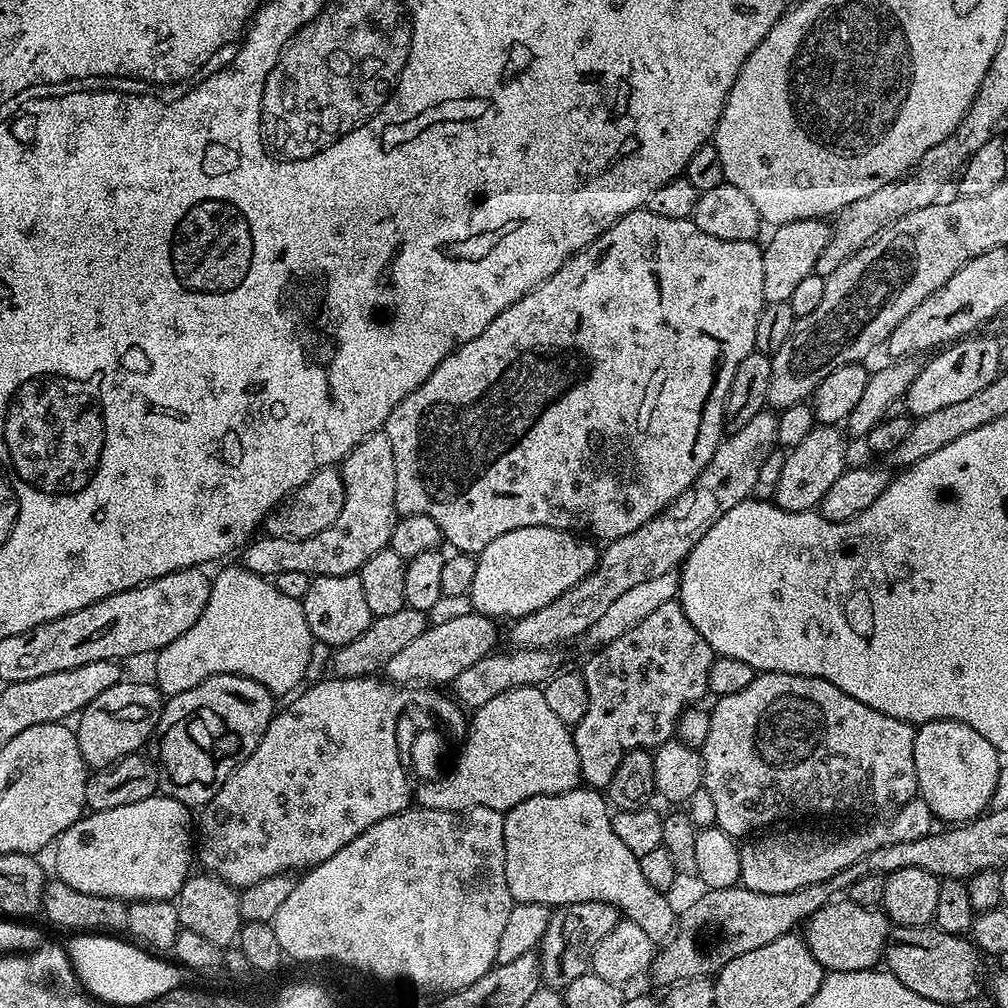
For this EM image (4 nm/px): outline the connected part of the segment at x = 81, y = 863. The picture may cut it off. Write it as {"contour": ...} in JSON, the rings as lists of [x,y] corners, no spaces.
{"contour":[[[163,794],[142,799],[133,805],[115,807],[113,810],[89,811],[74,821],[55,841],[55,875],[66,882],[66,886],[82,890],[82,894],[98,894],[125,902],[175,899],[191,875],[190,864],[194,862],[194,836],[190,834],[191,828],[192,831],[194,828],[194,816],[190,812],[192,810],[189,805]]]}

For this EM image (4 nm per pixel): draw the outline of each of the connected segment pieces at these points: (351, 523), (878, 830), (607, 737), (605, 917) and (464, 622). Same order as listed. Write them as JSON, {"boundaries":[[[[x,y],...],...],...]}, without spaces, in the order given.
{"boundaries":[[[[384,431],[371,432],[349,456],[344,457],[339,465],[340,476],[345,486],[345,506],[338,515],[338,520],[321,533],[307,537],[305,540],[274,537],[267,534],[253,539],[243,549],[243,567],[249,568],[254,574],[265,578],[274,578],[282,570],[302,570],[317,576],[351,576],[359,573],[360,567],[369,558],[374,558],[384,548],[388,547],[390,534],[398,519],[396,510],[396,479],[394,478],[394,446],[390,446],[390,438]]],[[[919,798],[906,801],[880,819],[884,818],[885,820],[870,825],[868,832],[848,832],[845,836],[823,836],[820,832],[788,832],[785,836],[764,834],[749,839],[740,850],[740,884],[758,894],[790,894],[802,890],[804,886],[814,886],[814,882],[826,882],[838,874],[838,870],[854,866],[854,862],[871,851],[896,842],[914,842],[916,838],[931,836],[934,831],[930,806]]],[[[679,599],[662,602],[658,610],[642,618],[638,626],[626,630],[622,638],[614,638],[614,642],[603,645],[600,652],[594,653],[582,667],[588,709],[582,714],[582,722],[574,726],[572,734],[578,750],[581,781],[593,790],[607,789],[610,778],[614,778],[628,752],[639,748],[655,750],[677,735],[677,725],[683,713],[699,705],[703,696],[709,695],[708,679],[714,659],[710,642],[706,642],[706,638],[694,628]]],[[[606,902],[559,905],[549,915],[546,934],[542,934],[538,945],[541,981],[549,988],[563,990],[570,982],[574,982],[574,978],[582,978],[582,974],[590,971],[598,942],[602,942],[602,938],[606,938],[606,934],[610,934],[610,930],[614,930],[621,919],[619,909]]],[[[475,610],[451,622],[432,624],[422,634],[418,634],[410,646],[398,650],[398,654],[390,658],[390,662],[382,669],[383,675],[397,686],[451,685],[453,678],[462,674],[466,666],[474,666],[474,662],[497,647],[496,624],[493,617],[483,616]]]]}

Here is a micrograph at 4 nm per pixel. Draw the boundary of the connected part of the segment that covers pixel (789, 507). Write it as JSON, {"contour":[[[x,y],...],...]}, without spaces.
{"contour":[[[818,426],[810,430],[805,441],[787,453],[780,477],[776,480],[774,503],[784,512],[810,512],[819,505],[821,498],[838,482],[838,478],[849,467],[848,444],[845,433],[836,426]]]}

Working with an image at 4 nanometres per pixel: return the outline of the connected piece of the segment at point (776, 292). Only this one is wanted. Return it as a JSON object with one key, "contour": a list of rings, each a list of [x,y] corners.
{"contour":[[[827,219],[795,220],[771,229],[772,237],[763,245],[762,294],[767,303],[788,302],[790,294],[802,283],[802,278],[813,275],[818,258],[832,240],[832,229]]]}

